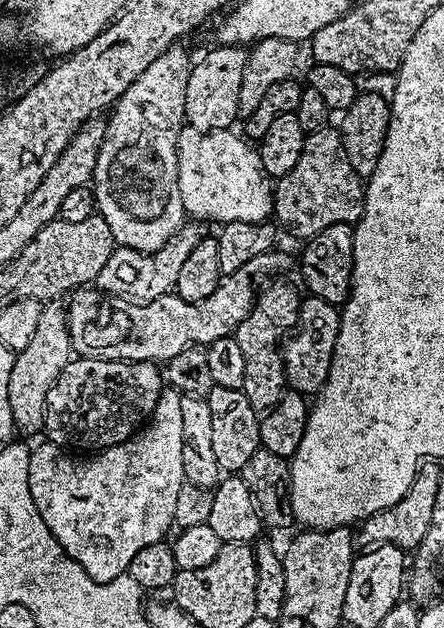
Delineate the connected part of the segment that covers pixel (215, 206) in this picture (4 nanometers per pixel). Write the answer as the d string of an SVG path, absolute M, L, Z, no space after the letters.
M187 125L178 137L178 179L180 200L184 200L187 215L195 219L211 218L217 224L227 222L264 222L274 208L272 182L264 172L257 149L241 133L229 130L197 130Z

